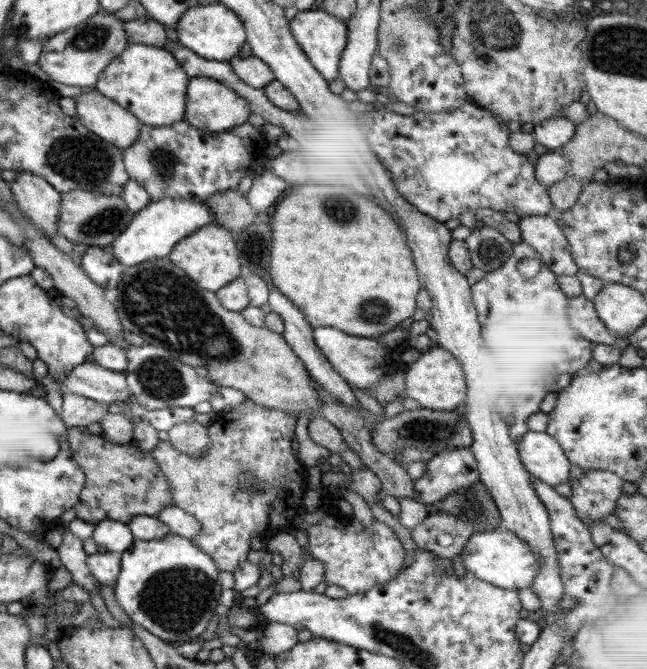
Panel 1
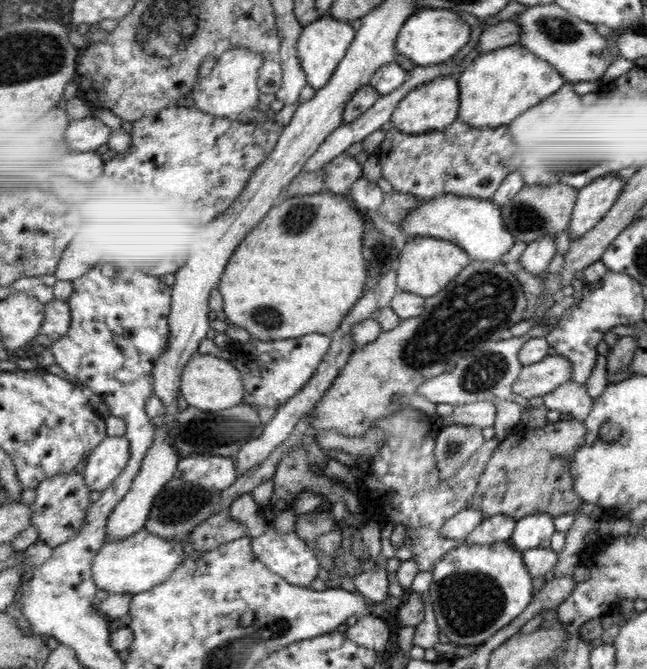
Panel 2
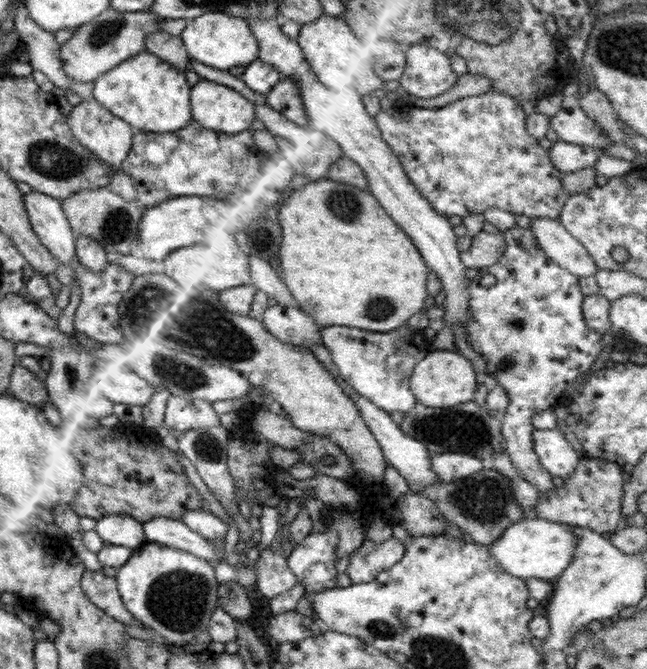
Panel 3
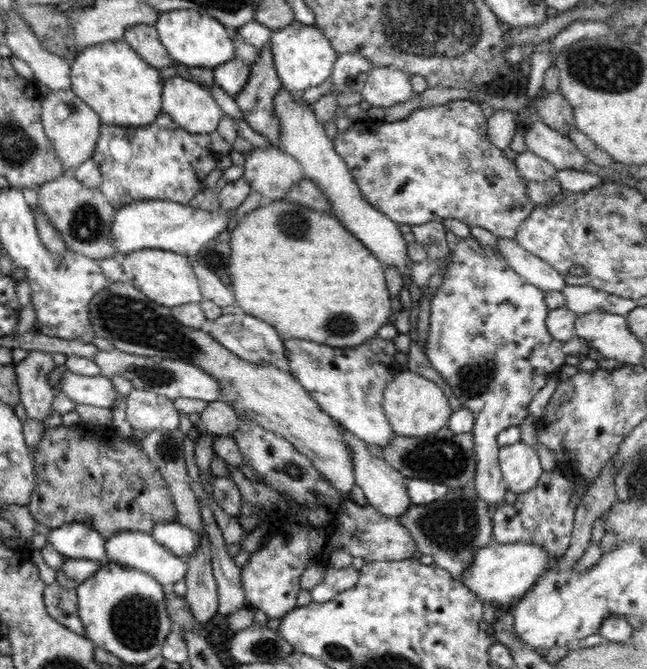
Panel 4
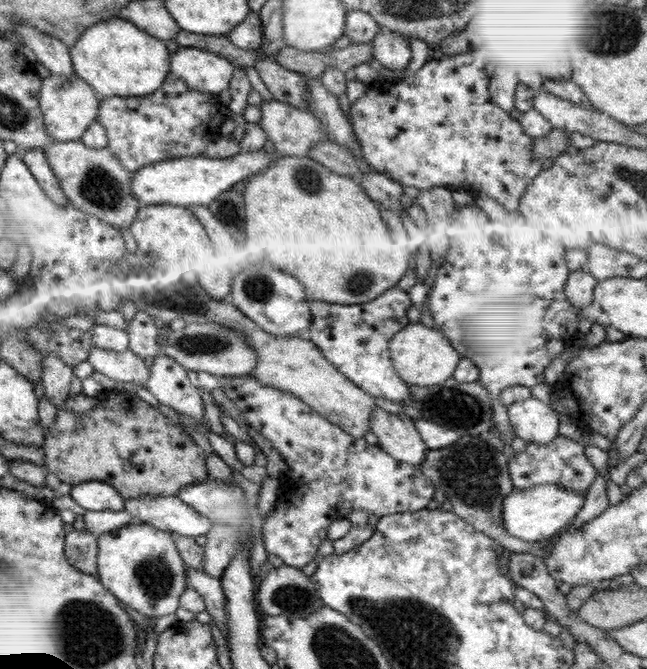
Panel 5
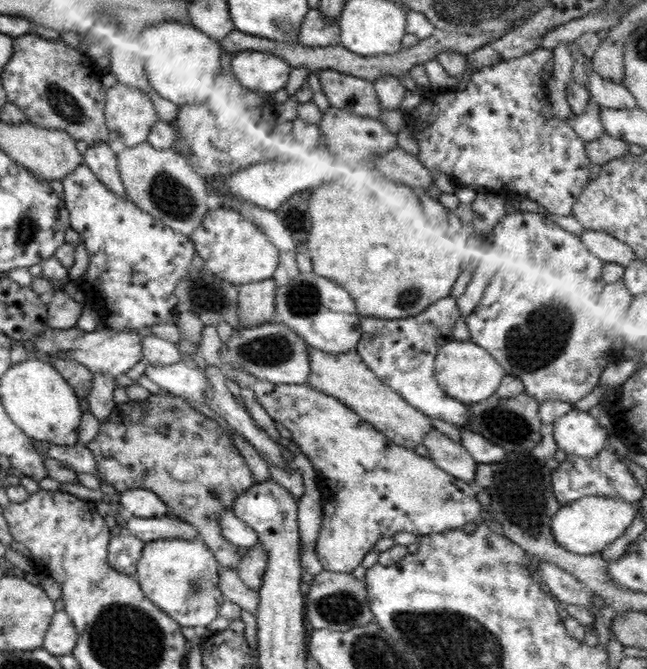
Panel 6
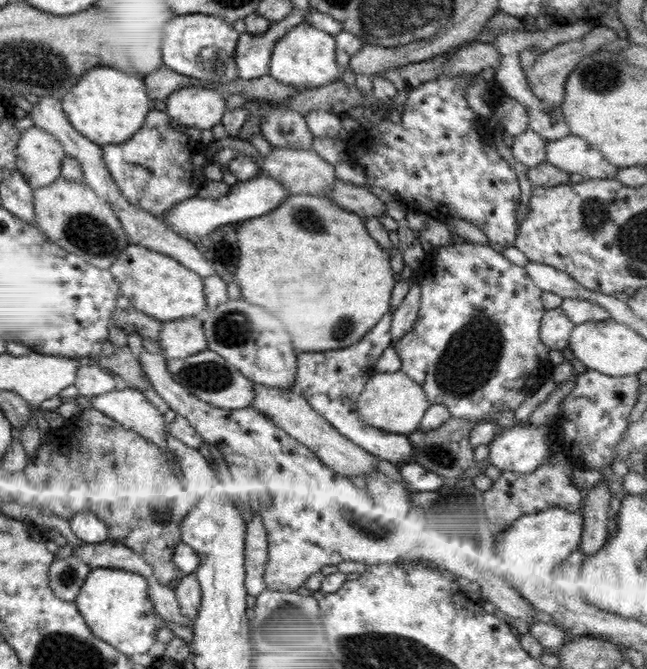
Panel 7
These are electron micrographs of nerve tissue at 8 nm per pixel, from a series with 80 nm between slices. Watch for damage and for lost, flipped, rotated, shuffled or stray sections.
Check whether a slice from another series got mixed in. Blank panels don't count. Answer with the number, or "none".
none

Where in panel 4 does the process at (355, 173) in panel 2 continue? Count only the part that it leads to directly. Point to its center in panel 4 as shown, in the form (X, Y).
(272, 175)

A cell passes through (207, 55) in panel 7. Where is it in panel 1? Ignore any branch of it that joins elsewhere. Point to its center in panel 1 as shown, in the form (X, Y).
(212, 31)

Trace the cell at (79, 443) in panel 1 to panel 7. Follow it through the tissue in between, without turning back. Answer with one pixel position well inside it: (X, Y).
(92, 465)

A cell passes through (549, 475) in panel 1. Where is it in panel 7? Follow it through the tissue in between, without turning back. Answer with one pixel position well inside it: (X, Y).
(513, 450)

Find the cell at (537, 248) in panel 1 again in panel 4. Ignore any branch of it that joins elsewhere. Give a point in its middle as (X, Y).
(533, 271)

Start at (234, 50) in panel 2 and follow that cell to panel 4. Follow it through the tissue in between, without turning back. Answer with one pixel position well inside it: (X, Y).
(386, 86)

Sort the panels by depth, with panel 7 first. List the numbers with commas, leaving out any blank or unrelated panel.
7, 6, 5, 4, 3, 2, 1

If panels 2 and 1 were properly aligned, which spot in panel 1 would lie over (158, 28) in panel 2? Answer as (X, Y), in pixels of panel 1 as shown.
(496, 21)

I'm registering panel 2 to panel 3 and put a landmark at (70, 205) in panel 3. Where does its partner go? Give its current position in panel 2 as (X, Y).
(567, 195)

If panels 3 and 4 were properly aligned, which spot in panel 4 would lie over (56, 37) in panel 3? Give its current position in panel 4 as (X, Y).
(31, 18)

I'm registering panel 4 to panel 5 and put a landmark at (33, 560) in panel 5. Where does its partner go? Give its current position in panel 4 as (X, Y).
(16, 609)

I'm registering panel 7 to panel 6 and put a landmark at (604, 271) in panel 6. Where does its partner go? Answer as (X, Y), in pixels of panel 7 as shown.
(541, 299)

